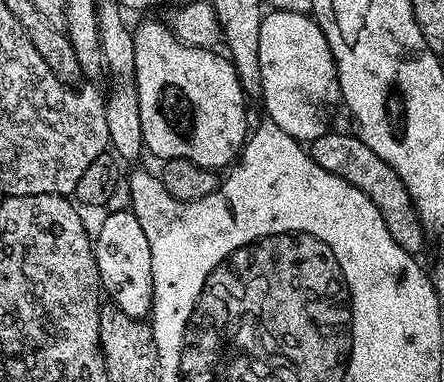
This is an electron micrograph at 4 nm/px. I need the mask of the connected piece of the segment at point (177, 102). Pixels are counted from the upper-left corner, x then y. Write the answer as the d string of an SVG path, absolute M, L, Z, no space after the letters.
M158 21L144 22L139 29L133 30L133 34L134 78L138 88L140 131L145 152L161 159L185 157L200 168L225 170L242 152L248 136L246 93L240 87L240 79L229 56L214 53L218 51L210 47L186 45L175 37L169 24L161 25Z

